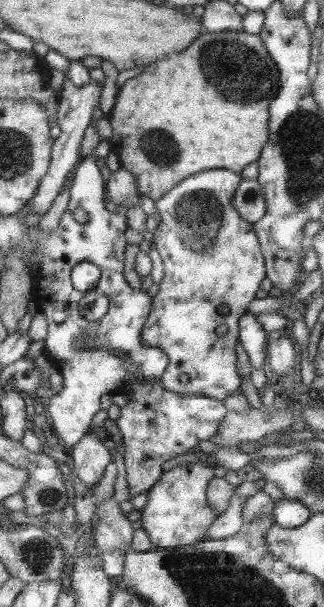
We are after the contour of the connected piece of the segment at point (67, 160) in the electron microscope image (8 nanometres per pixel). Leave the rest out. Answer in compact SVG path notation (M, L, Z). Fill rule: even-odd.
M66 76L60 92L61 99L58 111L58 124L62 129L62 134L56 139L53 148L52 169L46 175L44 181L41 182L41 187L36 197L29 201L32 207L28 214L39 213L39 215L43 215L47 213L51 209L53 201L59 197L65 179L67 179L67 176L71 173L73 167L75 167L75 163L79 161L81 141L85 137L85 131L89 129L89 125L93 121L93 113L95 113L95 107L99 106L103 89L105 89L105 83L97 83L95 80L91 80L91 83L87 83L85 87L77 87Z

